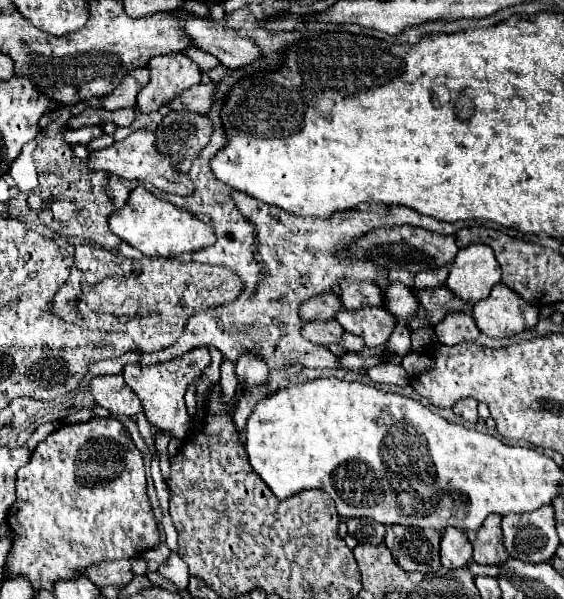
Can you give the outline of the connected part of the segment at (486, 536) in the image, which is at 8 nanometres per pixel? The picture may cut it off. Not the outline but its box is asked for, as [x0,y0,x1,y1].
[468,514,508,564]

